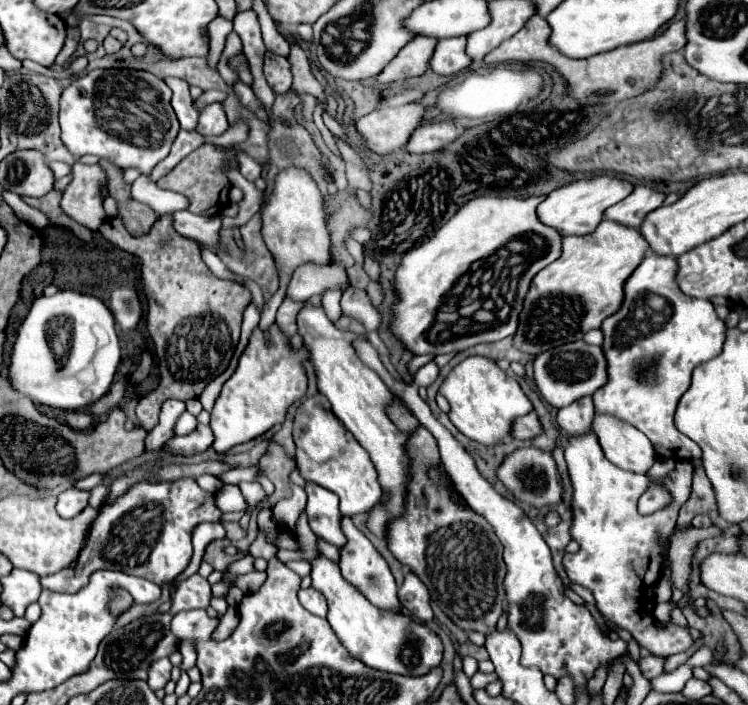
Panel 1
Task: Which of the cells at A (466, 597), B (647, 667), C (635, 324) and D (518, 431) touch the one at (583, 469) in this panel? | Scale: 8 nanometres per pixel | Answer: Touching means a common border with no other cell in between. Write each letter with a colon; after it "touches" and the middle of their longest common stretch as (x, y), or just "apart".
A: apart
B: touches (658, 655)
C: touches (684, 459)
D: apart

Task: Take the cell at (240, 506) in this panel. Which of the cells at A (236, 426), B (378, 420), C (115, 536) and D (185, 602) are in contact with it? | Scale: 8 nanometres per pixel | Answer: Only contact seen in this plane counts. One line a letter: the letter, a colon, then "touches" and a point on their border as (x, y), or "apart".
A: apart
B: apart
C: touches (217, 505)
D: apart

